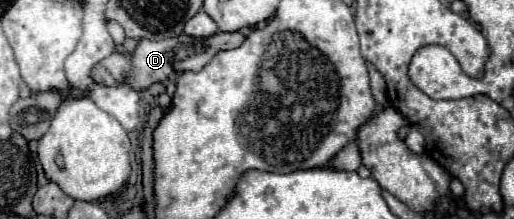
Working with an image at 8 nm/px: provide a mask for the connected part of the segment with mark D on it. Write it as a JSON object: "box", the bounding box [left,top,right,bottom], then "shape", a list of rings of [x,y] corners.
{"box":[92,32,244,92],"shape":[[[218,32],[210,38],[192,38],[186,34],[168,38],[168,40],[138,40],[138,46],[132,54],[114,52],[92,68],[92,80],[102,86],[116,86],[126,82],[132,90],[142,92],[154,82],[166,82],[172,74],[186,70],[202,70],[216,52],[238,48],[244,40],[242,32]]]}

